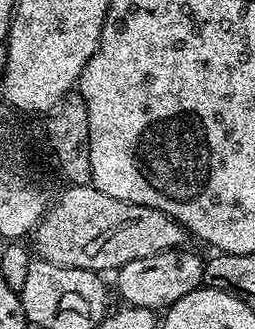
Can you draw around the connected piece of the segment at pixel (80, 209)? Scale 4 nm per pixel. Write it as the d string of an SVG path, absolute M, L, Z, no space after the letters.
M71 185L66 189L59 200L48 206L33 230L34 254L53 265L115 273L129 261L137 261L137 257L178 251L189 239L177 220L157 209L109 197L109 193L101 193L94 185Z

